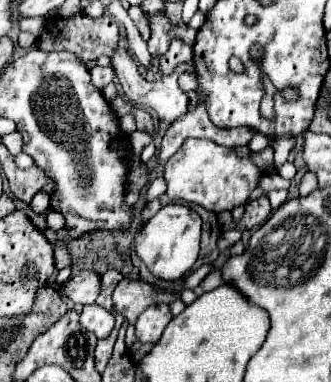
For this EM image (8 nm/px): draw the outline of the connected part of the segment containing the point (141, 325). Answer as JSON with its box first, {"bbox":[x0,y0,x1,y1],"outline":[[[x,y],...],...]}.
{"bbox":[136,303,172,343],"outline":[[[160,303],[154,307],[148,307],[136,321],[136,337],[142,343],[156,343],[160,335],[164,333],[166,325],[170,323],[172,315],[168,305]]]}

